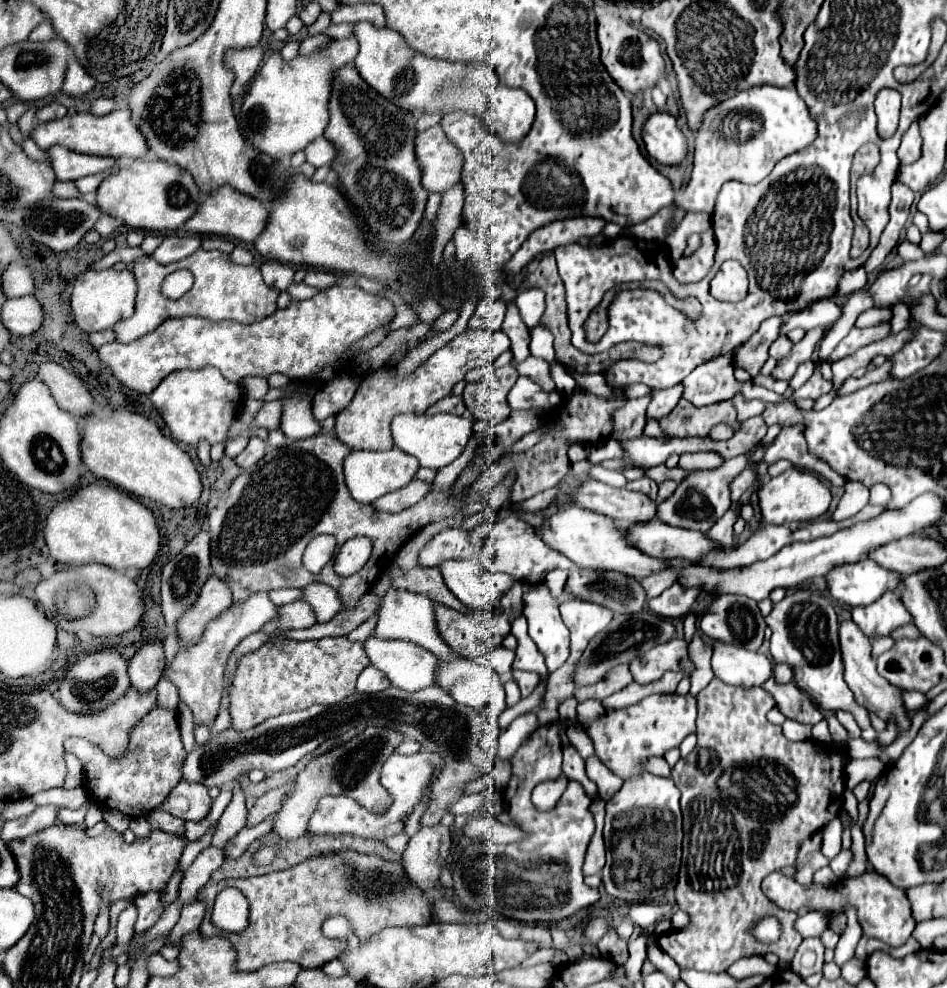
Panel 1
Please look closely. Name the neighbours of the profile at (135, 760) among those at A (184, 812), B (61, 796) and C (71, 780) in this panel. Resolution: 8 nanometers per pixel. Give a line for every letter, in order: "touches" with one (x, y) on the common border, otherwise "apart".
A: touches (168, 794)
B: touches (86, 792)
C: touches (80, 762)

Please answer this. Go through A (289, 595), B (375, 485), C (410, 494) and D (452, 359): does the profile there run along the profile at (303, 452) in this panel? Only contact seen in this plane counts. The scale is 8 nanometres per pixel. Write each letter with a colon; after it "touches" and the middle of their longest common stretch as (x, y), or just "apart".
A: touches (286, 588)
B: touches (346, 483)
C: touches (399, 510)
D: touches (343, 443)

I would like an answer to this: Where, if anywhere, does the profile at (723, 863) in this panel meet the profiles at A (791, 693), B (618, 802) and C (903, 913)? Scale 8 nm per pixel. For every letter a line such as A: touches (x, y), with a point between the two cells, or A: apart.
A: touches (769, 695)
B: touches (681, 827)
C: touches (770, 899)

